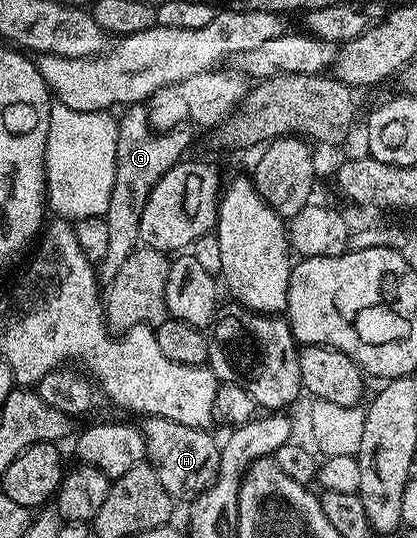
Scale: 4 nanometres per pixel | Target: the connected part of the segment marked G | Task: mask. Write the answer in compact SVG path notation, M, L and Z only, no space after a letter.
M143 105L127 107L121 114L124 115L119 115L118 118L118 160L114 172L116 183L114 192L110 192L110 208L106 215L110 228L110 244L106 247L106 256L98 264L98 278L104 284L112 281L118 268L122 268L132 251L137 249L140 242L142 208L154 184L158 184L166 171L187 155L184 153L192 142L184 128L163 132L154 130L148 119L148 111Z

